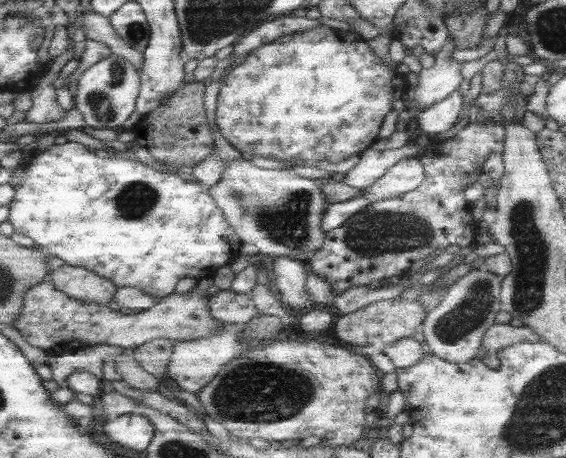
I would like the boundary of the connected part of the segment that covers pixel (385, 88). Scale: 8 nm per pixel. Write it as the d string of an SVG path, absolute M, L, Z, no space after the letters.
M320 25L312 30L302 32L302 34L292 34L292 36L282 36L266 46L260 46L254 54L248 54L248 62L244 62L238 68L232 68L225 73L222 79L222 88L219 93L219 101L217 104L217 125L221 135L228 140L234 147L238 148L242 153L256 152L256 156L262 158L274 158L274 160L282 160L288 162L288 165L314 167L315 163L325 161L326 163L338 164L346 158L358 155L366 151L378 140L378 133L382 127L382 120L393 110L393 104L397 100L403 100L409 83L405 74L399 73L395 69L388 69L387 65L371 51L368 42L358 35L358 33L343 31L342 29L332 29L326 25Z

